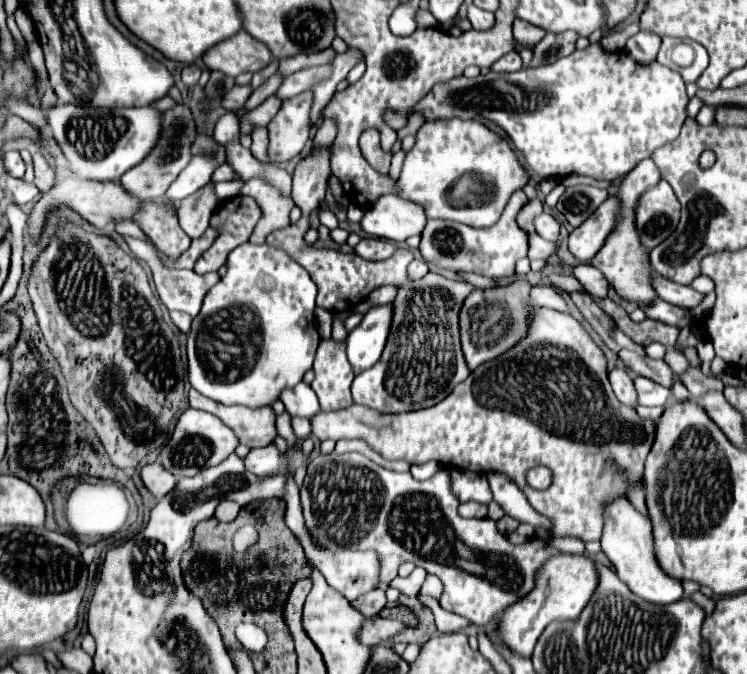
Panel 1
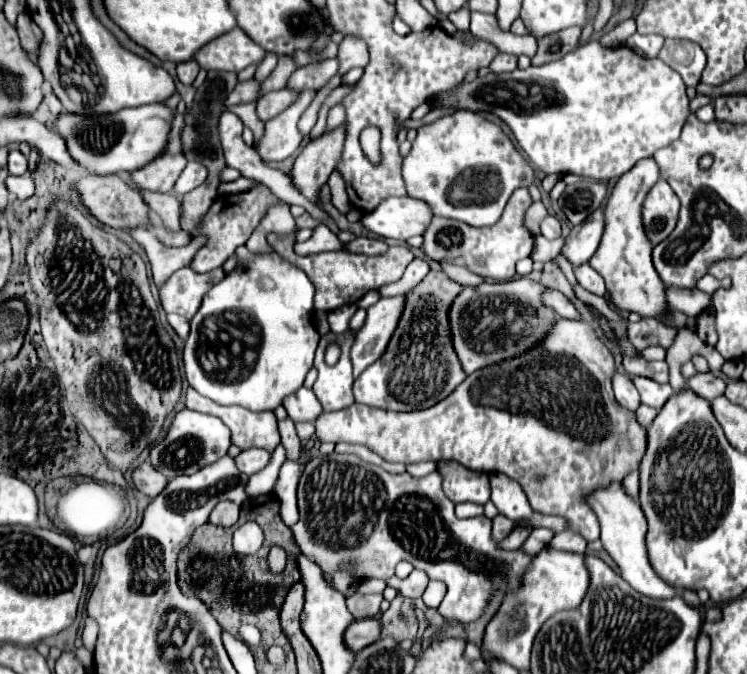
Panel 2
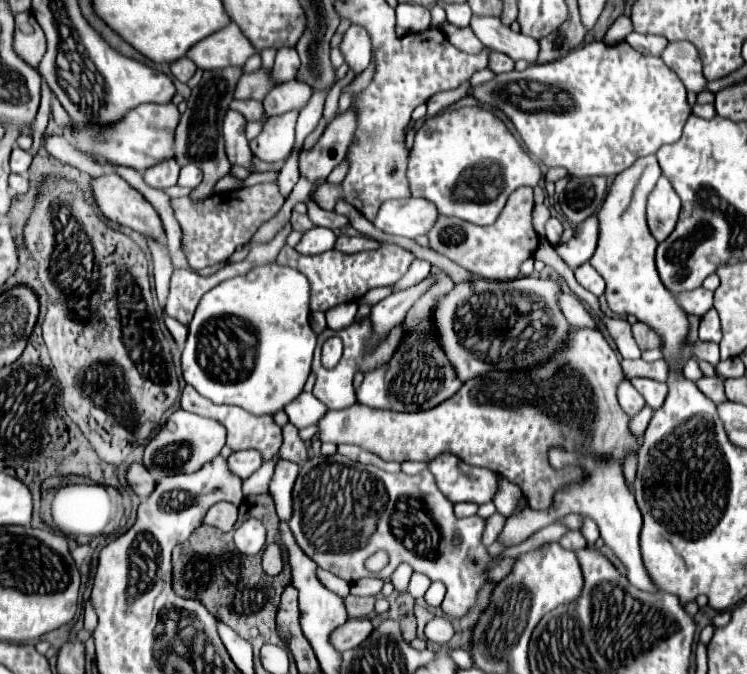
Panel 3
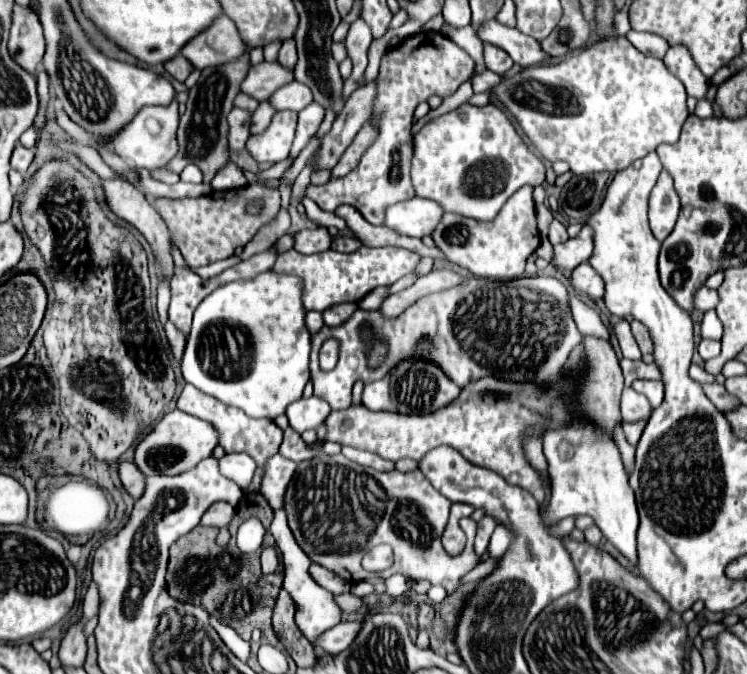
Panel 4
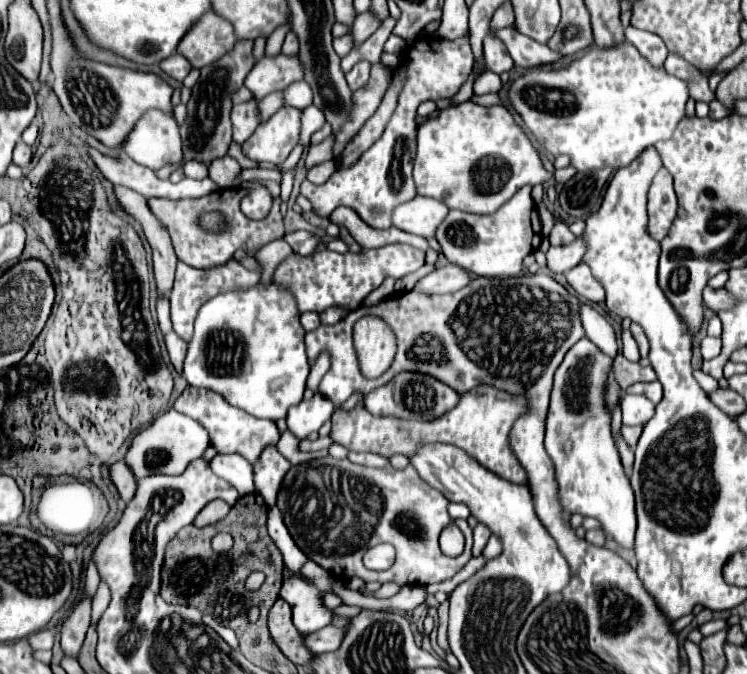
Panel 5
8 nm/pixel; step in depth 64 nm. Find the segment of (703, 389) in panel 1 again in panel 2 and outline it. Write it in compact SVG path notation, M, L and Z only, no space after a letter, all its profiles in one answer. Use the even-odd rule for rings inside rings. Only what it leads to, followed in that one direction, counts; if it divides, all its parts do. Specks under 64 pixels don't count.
M696 374L694 378L688 380L688 388L692 388L696 394L704 396L706 400L714 400L724 394L722 388L722 378L716 378L714 374Z

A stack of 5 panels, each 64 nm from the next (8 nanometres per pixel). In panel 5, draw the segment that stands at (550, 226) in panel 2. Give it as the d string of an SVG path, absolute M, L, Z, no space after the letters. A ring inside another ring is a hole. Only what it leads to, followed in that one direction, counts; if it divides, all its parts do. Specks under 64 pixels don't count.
M556 222L550 236L548 236L552 246L562 246L562 244L570 244L576 240L576 236L570 232L570 228L564 222Z

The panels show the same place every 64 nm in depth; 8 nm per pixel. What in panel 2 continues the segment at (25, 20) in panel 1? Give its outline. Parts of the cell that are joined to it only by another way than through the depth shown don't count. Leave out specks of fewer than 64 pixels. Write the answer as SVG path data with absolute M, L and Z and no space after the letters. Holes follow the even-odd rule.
M28 12L18 14L16 30L18 30L18 36L20 36L20 46L30 54L30 58L36 58L38 50L40 50L40 44L42 44L42 30L28 16Z

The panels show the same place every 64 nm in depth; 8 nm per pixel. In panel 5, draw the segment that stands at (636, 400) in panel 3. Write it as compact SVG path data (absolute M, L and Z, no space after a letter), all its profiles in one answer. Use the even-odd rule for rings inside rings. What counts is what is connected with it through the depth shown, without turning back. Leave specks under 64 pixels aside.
M624 394L622 400L622 422L626 426L644 426L654 416L654 404L646 396Z

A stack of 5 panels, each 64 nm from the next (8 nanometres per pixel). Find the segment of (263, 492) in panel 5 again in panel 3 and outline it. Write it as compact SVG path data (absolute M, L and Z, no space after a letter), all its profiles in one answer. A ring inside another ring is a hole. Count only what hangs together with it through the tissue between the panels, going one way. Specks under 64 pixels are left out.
M278 460L270 486L268 486L268 494L274 500L276 506L276 514L282 520L288 520L288 516L292 516L292 484L296 482L300 466L288 460Z

